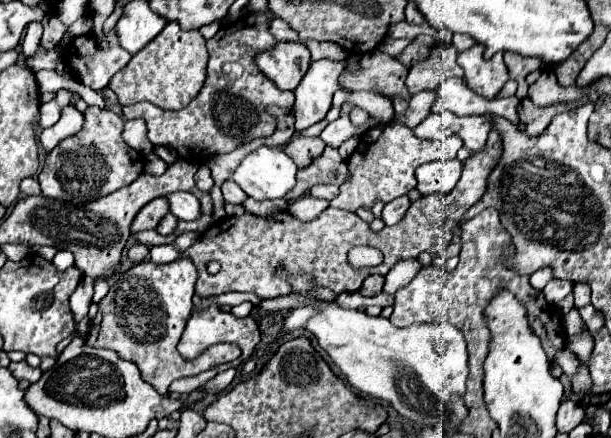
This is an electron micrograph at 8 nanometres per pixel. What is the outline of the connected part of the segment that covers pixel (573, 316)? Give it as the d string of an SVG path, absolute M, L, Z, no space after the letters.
M573 308L569 314L563 316L563 328L565 328L565 334L567 336L575 336L575 334L581 334L587 326L583 322L583 318L579 316L579 310Z

